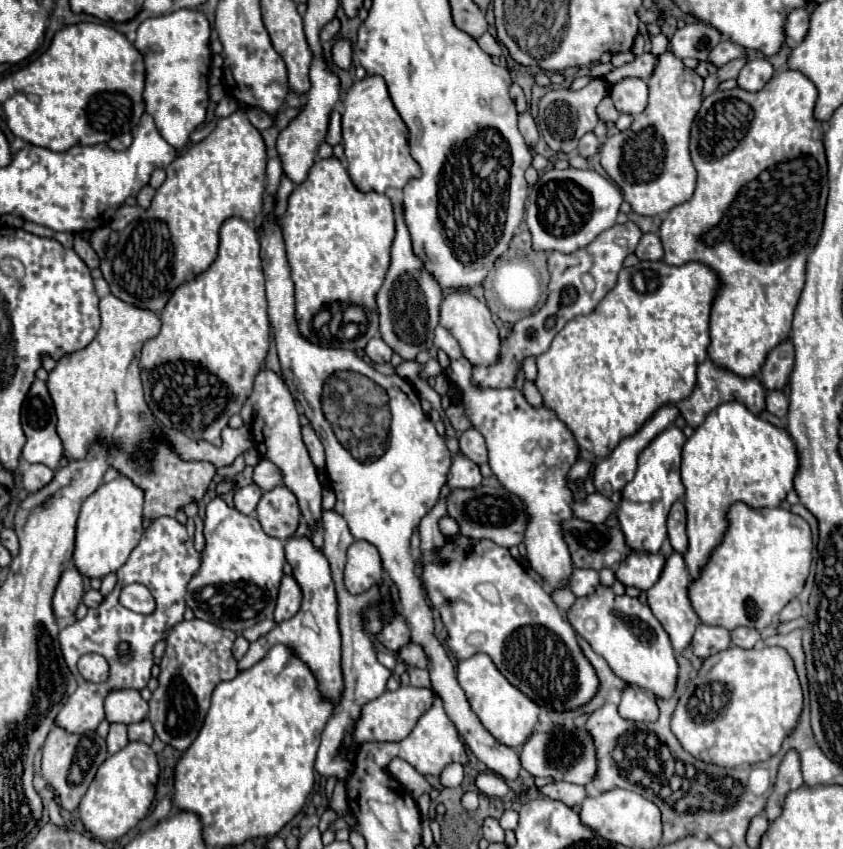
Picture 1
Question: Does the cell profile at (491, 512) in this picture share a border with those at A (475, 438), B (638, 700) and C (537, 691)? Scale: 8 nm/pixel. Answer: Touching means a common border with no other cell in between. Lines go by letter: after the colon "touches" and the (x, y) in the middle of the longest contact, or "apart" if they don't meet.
A: apart
B: apart
C: touches (483, 538)

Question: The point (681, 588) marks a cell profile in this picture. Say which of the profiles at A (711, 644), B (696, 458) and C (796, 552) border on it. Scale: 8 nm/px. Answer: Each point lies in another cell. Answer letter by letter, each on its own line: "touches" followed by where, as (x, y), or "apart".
A: touches (693, 633)
B: touches (686, 567)
C: touches (691, 602)

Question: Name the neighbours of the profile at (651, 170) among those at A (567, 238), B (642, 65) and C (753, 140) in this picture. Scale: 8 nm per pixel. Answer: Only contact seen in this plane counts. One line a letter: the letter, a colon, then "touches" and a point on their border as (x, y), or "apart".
A: touches (614, 182)
B: touches (653, 68)
C: touches (690, 160)

